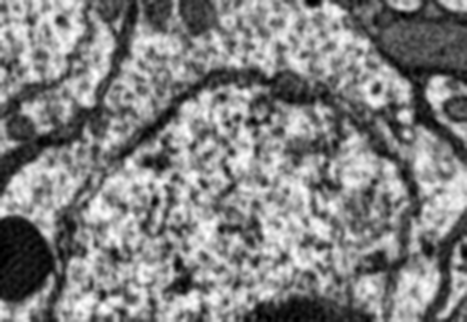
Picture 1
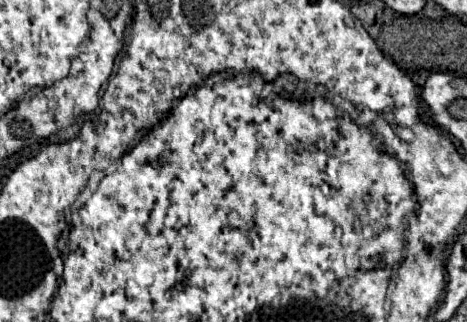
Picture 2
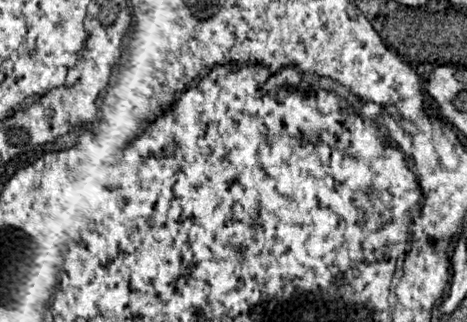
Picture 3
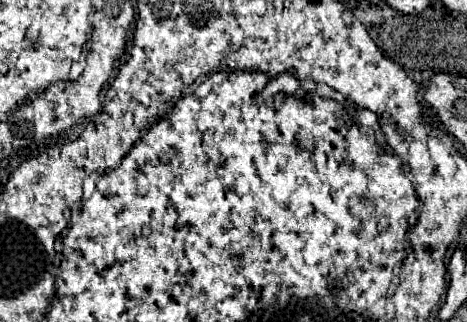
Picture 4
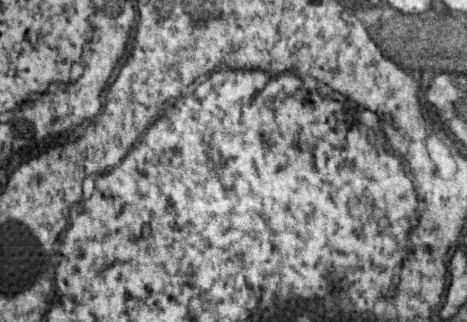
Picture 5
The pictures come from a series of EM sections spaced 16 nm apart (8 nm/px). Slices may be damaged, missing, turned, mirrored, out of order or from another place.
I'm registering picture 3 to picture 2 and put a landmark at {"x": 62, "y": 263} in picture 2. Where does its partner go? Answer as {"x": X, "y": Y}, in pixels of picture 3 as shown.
{"x": 62, "y": 254}

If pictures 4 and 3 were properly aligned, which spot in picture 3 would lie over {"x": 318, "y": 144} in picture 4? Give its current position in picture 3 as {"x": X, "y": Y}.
{"x": 322, "y": 137}

